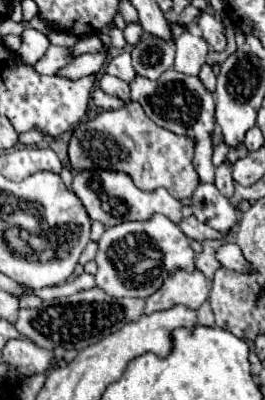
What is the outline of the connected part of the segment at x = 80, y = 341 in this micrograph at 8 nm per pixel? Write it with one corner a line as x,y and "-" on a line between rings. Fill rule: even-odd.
94,287
88,291
74,293
70,297
58,297
52,301
44,301
38,309
20,309
16,329
44,349
76,349
82,351
88,345
98,343
102,337
116,333
126,323
136,321
144,313
144,299
114,299
106,295
102,289

